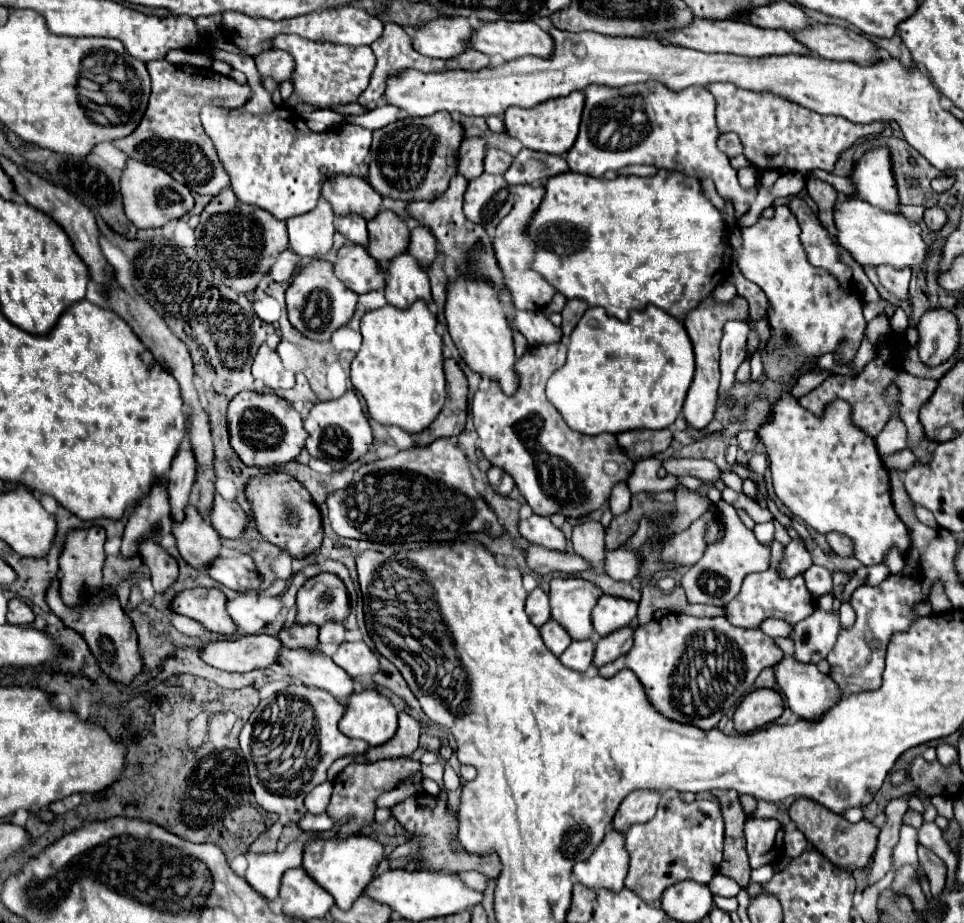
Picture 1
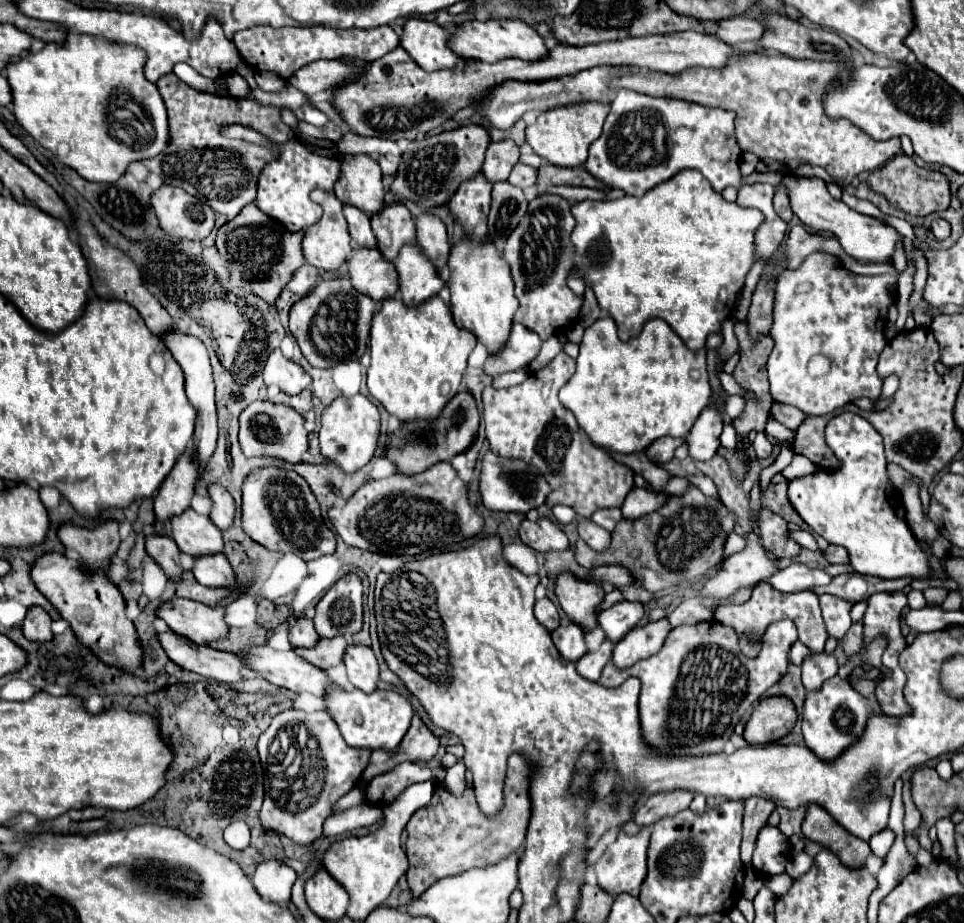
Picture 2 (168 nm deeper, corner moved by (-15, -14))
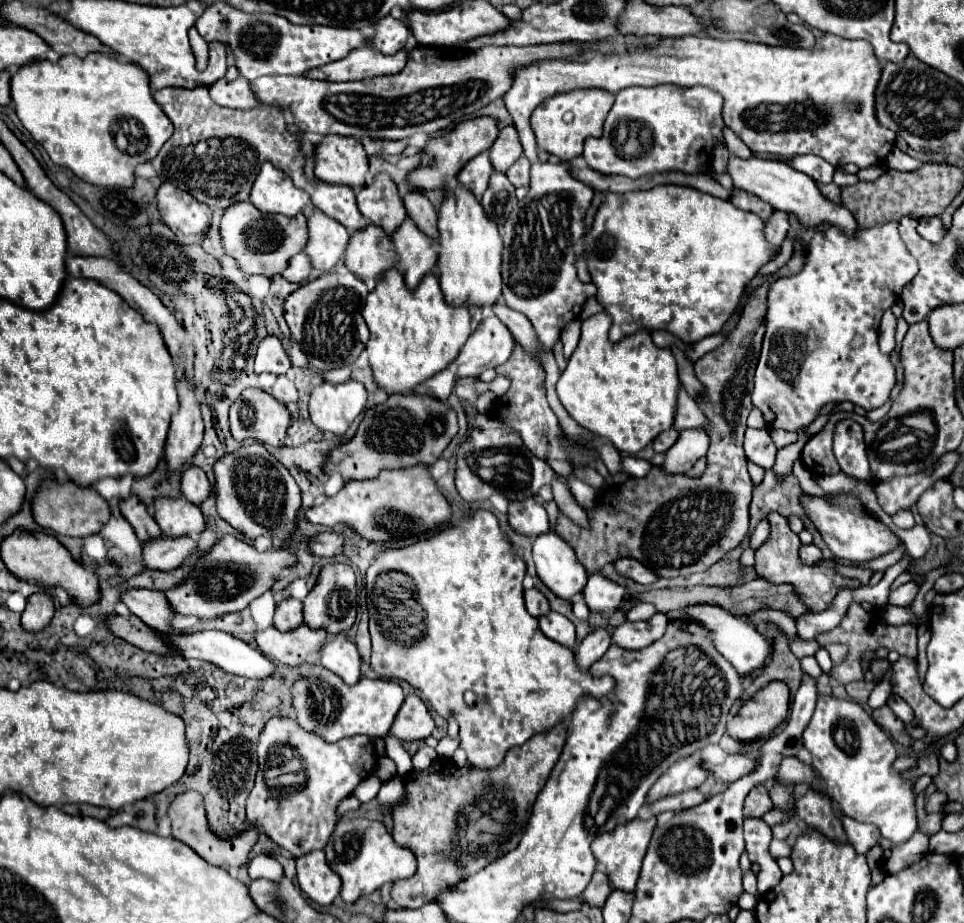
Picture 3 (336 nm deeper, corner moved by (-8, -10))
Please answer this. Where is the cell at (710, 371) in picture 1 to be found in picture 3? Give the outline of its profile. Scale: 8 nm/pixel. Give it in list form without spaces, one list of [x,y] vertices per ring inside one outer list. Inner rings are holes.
[[[688,428],[682,430],[674,446],[666,452],[666,460],[662,468],[668,474],[684,474],[688,472],[698,458],[706,456],[708,452],[708,436],[704,434],[704,428]]]

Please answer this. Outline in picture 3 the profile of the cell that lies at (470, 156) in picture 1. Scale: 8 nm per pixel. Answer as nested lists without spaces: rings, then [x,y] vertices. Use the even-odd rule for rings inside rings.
[[[506,126],[500,130],[494,146],[488,148],[488,156],[496,172],[506,172],[522,156],[522,144],[514,126]]]

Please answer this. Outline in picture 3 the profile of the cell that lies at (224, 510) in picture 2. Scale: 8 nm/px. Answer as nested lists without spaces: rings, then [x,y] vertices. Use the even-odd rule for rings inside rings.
[[[192,466],[182,472],[182,496],[188,502],[200,506],[202,502],[206,502],[210,498],[210,494],[212,494],[212,484],[206,478],[202,468]]]

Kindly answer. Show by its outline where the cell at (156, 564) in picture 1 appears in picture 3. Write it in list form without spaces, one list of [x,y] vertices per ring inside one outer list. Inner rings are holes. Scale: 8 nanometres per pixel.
[[[136,496],[122,500],[120,510],[124,518],[130,522],[130,526],[134,528],[140,542],[150,542],[152,538],[160,538],[160,526],[156,524],[156,520],[148,514],[146,506]]]

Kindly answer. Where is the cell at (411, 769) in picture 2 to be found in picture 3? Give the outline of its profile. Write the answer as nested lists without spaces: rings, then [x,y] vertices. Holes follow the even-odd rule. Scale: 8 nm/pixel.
[[[388,756],[378,758],[378,764],[376,764],[374,774],[376,774],[382,782],[388,782],[390,778],[396,776],[396,762],[394,762],[392,758],[388,758]]]

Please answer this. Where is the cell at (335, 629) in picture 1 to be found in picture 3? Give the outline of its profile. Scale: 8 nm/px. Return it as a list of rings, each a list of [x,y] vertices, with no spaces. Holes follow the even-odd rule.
[[[306,624],[298,626],[290,632],[280,632],[276,628],[268,628],[256,634],[256,642],[260,650],[286,666],[300,667],[299,676],[308,678],[312,666],[303,665],[310,654],[318,654],[326,642],[326,630],[312,630]]]

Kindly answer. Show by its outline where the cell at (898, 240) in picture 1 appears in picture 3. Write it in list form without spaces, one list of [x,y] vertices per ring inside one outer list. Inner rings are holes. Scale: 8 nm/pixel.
[[[730,156],[728,174],[732,176],[736,188],[742,188],[742,190],[748,190],[748,192],[760,196],[762,200],[770,202],[776,210],[794,214],[804,228],[816,228],[816,226],[820,226],[820,224],[826,222],[830,226],[838,226],[850,238],[860,228],[858,222],[856,222],[856,218],[850,214],[850,210],[846,210],[846,206],[836,204],[836,202],[828,200],[826,196],[822,196],[822,192],[820,192],[820,188],[818,188],[818,184],[816,184],[814,178],[810,178],[808,174],[804,174],[800,170],[794,170],[792,166],[788,166],[784,162],[760,160],[756,156],[750,156],[748,160]]]

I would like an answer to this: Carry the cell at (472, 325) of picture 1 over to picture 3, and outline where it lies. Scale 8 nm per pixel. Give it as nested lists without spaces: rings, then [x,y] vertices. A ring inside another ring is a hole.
[[[462,186],[452,188],[444,198],[438,212],[440,252],[438,252],[438,278],[448,306],[492,308],[502,298],[502,238],[492,220],[486,218],[480,202]]]

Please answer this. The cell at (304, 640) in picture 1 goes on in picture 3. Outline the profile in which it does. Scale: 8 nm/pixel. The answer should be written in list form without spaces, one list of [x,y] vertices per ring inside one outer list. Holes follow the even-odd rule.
[[[294,598],[282,600],[276,606],[274,626],[278,630],[294,630],[300,624],[304,624],[304,618],[302,618],[302,602],[300,600],[294,600]]]

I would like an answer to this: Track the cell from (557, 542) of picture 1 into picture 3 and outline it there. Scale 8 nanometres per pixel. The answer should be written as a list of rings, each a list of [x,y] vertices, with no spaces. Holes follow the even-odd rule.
[[[528,498],[524,502],[510,502],[508,522],[514,532],[518,532],[522,536],[530,536],[530,538],[550,532],[548,514],[546,514],[544,506],[540,502],[536,502],[534,498]]]

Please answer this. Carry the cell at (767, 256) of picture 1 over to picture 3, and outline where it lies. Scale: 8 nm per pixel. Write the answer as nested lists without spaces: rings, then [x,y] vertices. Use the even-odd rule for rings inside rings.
[[[898,222],[860,230],[856,238],[848,238],[836,226],[818,230],[812,236],[804,268],[794,276],[774,280],[768,292],[766,334],[752,392],[752,404],[762,410],[768,428],[796,432],[810,424],[818,416],[818,408],[828,402],[850,400],[856,406],[874,410],[888,400],[896,382],[896,372],[890,358],[878,348],[878,328],[882,312],[898,300],[906,282],[916,274],[918,264],[898,234]]]

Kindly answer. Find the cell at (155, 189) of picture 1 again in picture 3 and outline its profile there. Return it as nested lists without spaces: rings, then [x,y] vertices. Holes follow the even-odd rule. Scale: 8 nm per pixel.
[[[162,184],[156,192],[156,202],[164,224],[176,234],[180,244],[198,244],[208,232],[212,210],[196,202],[192,194],[172,184]]]

